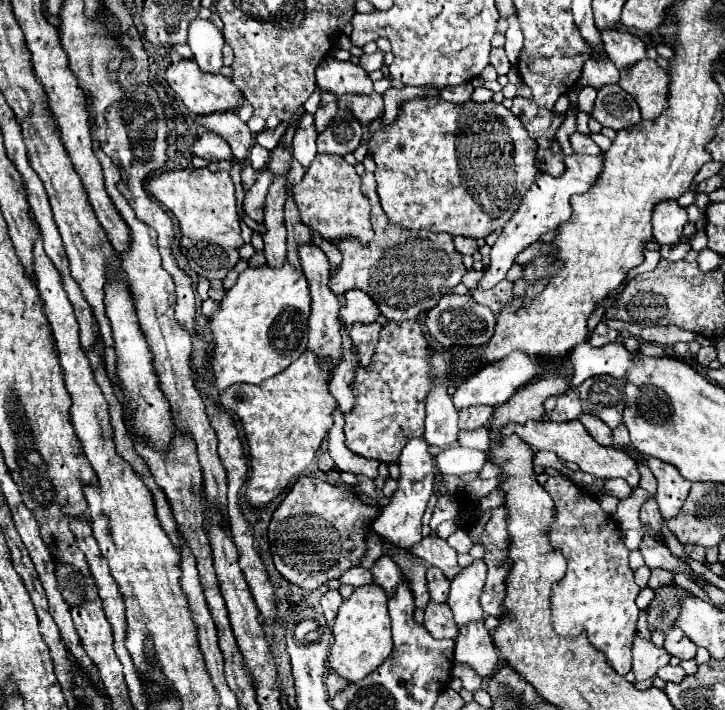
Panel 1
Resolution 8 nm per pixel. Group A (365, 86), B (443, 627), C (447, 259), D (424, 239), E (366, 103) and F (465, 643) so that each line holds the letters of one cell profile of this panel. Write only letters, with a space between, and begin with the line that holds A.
A
B
C D
E
F

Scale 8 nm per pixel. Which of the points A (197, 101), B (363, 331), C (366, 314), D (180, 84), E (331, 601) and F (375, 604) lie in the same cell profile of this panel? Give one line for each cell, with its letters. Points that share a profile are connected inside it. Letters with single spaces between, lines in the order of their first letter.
A D
B
C
E
F

